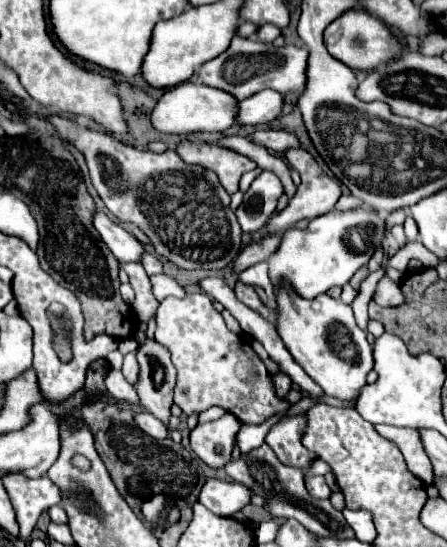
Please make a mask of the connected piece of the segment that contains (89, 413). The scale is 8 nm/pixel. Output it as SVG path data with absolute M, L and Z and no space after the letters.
M94 402L82 408L82 418L94 436L96 450L102 462L106 464L112 482L116 484L118 492L128 502L128 506L138 514L148 498L156 494L166 494L176 498L176 504L180 506L180 514L182 514L180 524L188 526L192 518L192 504L198 500L200 488L206 482L202 460L192 450L186 450L182 444L176 444L170 438L154 440L146 436L134 424L132 412L128 408Z

